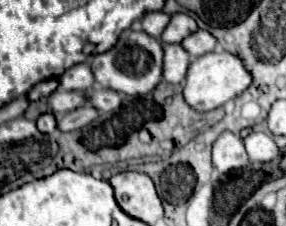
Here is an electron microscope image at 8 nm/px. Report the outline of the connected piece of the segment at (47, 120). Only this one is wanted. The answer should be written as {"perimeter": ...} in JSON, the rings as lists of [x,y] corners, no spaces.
{"perimeter":[[[52,112],[42,114],[42,116],[36,120],[36,126],[38,126],[38,130],[40,130],[42,134],[50,134],[50,132],[54,132],[54,130],[56,130],[56,120],[54,120]]]}

